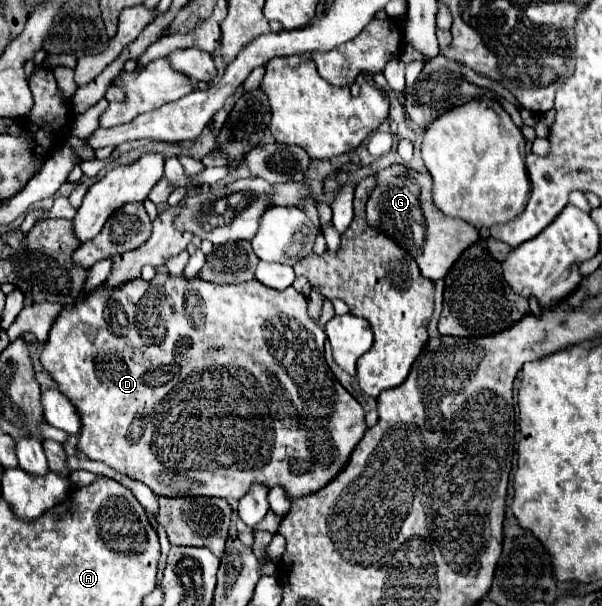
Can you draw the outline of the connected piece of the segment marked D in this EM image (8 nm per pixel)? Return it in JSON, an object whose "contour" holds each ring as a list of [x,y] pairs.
{"contour":[[[158,273],[154,281],[128,281],[120,289],[98,287],[90,293],[88,299],[60,313],[52,325],[52,333],[46,341],[46,347],[40,355],[40,361],[46,373],[58,383],[58,389],[74,401],[80,419],[82,433],[78,437],[78,451],[88,455],[92,461],[102,461],[108,467],[128,475],[144,485],[148,485],[156,495],[164,497],[222,497],[222,499],[240,499],[248,485],[264,483],[268,487],[282,485],[288,491],[290,499],[296,499],[304,493],[314,493],[322,489],[344,465],[352,449],[358,445],[360,437],[368,429],[364,423],[362,405],[338,383],[334,373],[324,361],[324,341],[326,333],[320,329],[306,311],[306,297],[296,289],[288,287],[284,291],[270,289],[260,281],[246,281],[240,285],[212,285],[208,281],[172,277],[168,273]]]}

